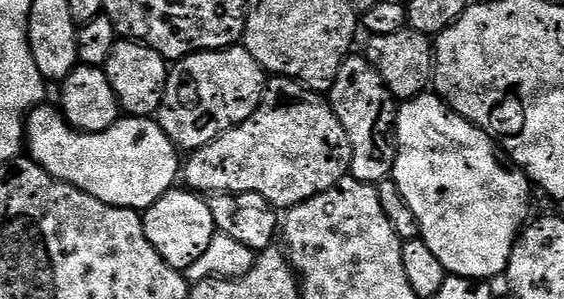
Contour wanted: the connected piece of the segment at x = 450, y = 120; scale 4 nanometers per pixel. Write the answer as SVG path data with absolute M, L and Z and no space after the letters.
M434 92L405 99L399 105L396 141L398 155L392 180L400 188L400 196L408 200L408 208L416 212L420 236L440 259L440 264L444 264L447 275L479 280L505 275L518 235L531 217L532 183L526 173L506 157L489 134L460 116Z

